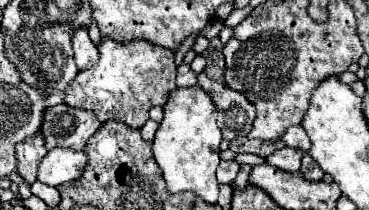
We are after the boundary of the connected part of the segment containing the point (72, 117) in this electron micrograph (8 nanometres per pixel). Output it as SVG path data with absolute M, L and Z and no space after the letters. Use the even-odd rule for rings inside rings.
M65 103L57 107L47 107L43 113L41 133L47 149L65 147L81 151L85 141L101 127L101 121L85 109L75 109Z

